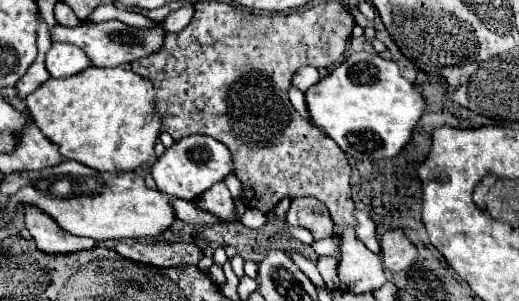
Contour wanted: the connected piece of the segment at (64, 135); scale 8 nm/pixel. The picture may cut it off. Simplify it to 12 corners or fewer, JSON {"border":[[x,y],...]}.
{"border":[[125,68],[27,98],[59,154],[97,172],[149,162],[153,84]]}

